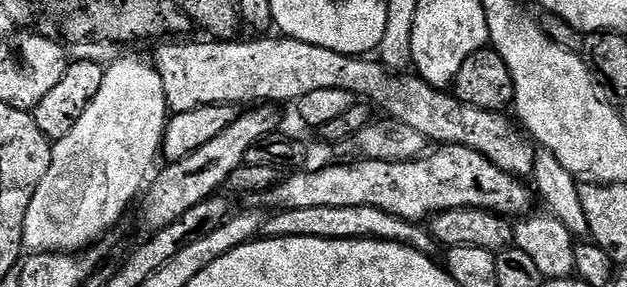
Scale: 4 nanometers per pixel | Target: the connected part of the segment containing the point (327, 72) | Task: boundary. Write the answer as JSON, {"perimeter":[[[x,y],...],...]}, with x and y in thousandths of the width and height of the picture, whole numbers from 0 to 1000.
{"perimeter":[[[415,125],[410,146],[380,146],[381,139],[329,139],[332,146],[293,146],[289,160],[262,160],[250,181],[246,199],[246,226],[249,247],[258,265],[258,293],[265,321],[265,348],[268,352],[268,376],[274,397],[289,397],[290,390],[303,390],[317,369],[333,369],[335,362],[384,362],[383,355],[402,355],[396,362],[448,362],[447,355],[461,355],[470,362],[477,355],[482,334],[490,334],[494,321],[507,321],[512,307],[539,307],[558,321],[563,334],[577,338],[581,348],[592,348],[595,359],[606,355],[606,369],[614,387],[611,390],[620,411],[630,411],[632,422],[648,432],[654,446],[662,446],[667,460],[673,460],[673,474],[683,484],[689,502],[707,502],[711,509],[742,509],[743,516],[756,516],[756,530],[762,530],[769,544],[775,544],[775,557],[781,557],[794,585],[801,585],[809,606],[820,606],[825,620],[836,627],[850,603],[853,585],[853,557],[856,512],[844,488],[837,456],[815,408],[805,404],[802,394],[788,383],[770,383],[769,376],[756,376],[746,369],[742,355],[734,355],[719,324],[710,321],[707,310],[687,300],[686,289],[678,286],[675,272],[665,265],[657,251],[632,254],[619,240],[611,216],[595,209],[587,195],[557,195],[553,188],[541,188],[526,167],[507,167],[501,153],[488,153],[477,146],[467,132],[456,132],[451,125],[439,125],[440,132],[421,132],[427,125]]]}

